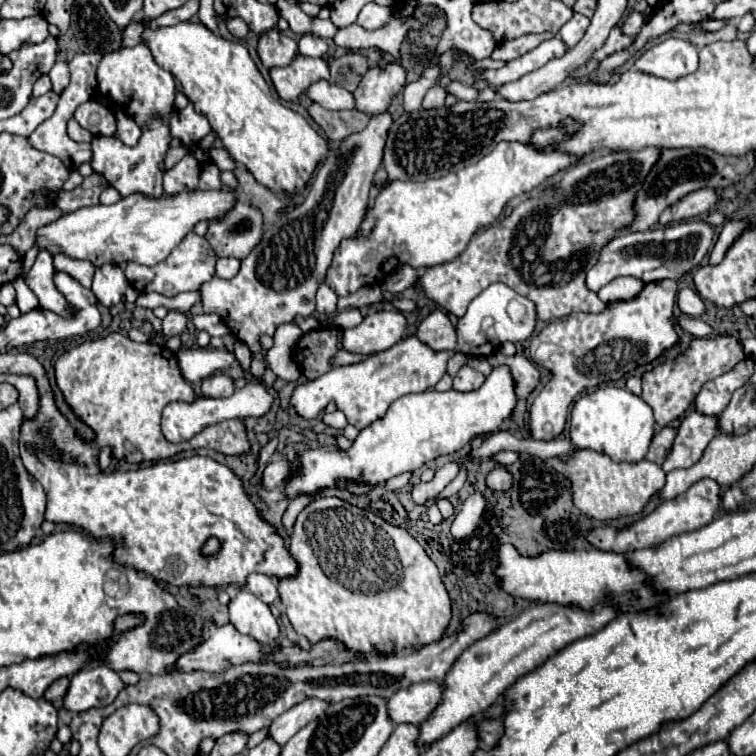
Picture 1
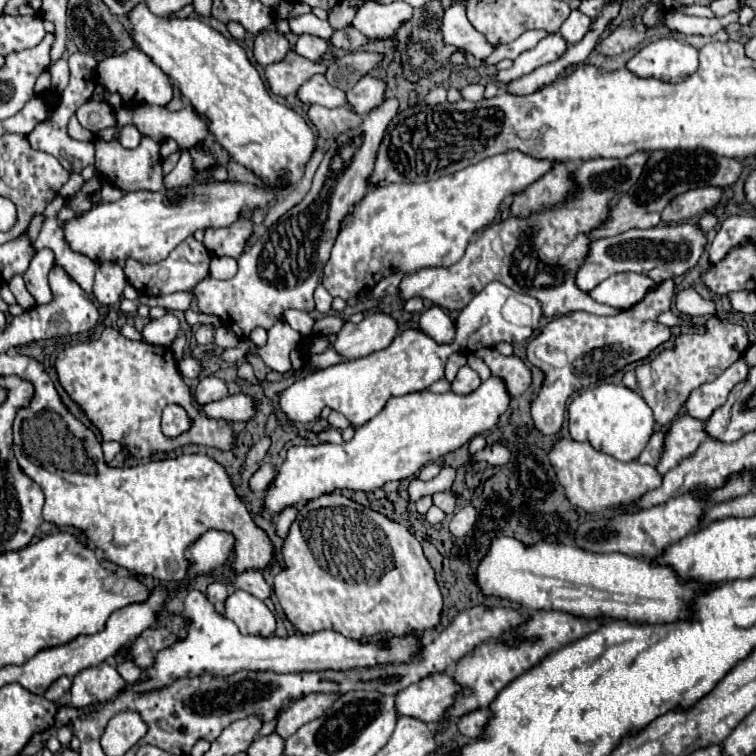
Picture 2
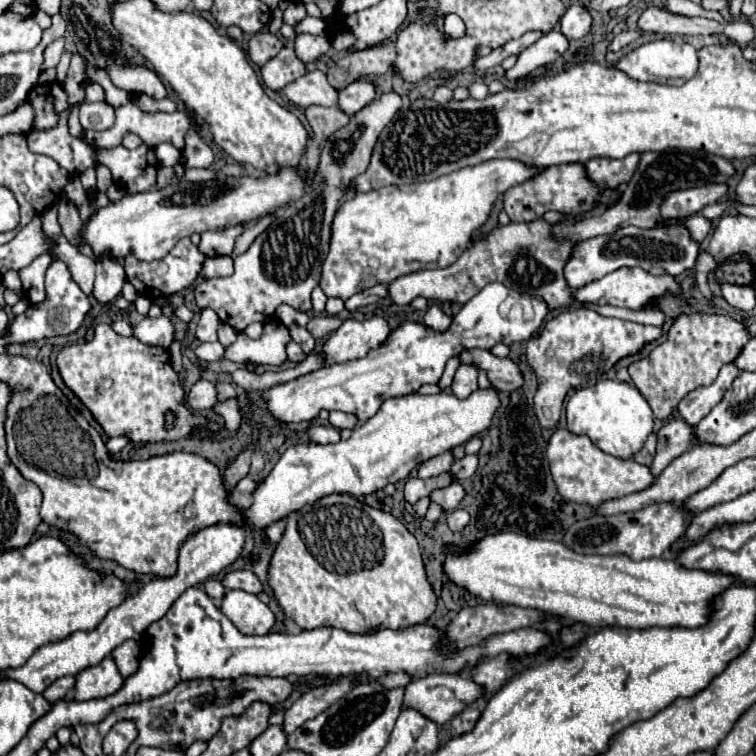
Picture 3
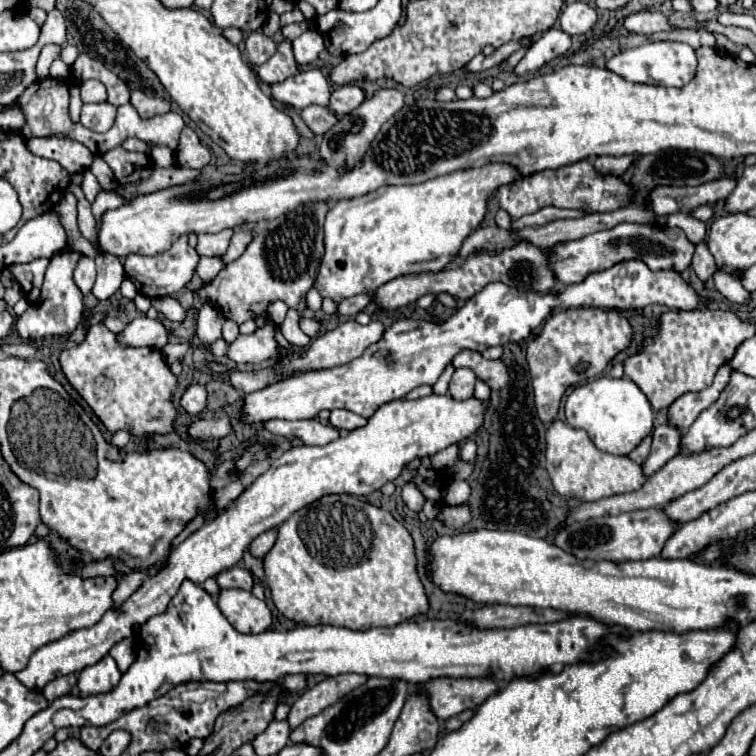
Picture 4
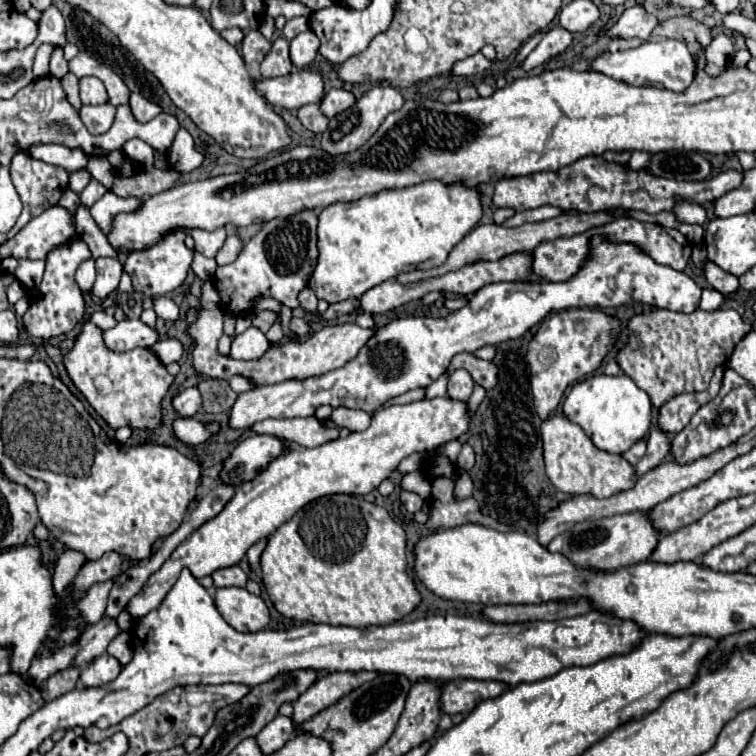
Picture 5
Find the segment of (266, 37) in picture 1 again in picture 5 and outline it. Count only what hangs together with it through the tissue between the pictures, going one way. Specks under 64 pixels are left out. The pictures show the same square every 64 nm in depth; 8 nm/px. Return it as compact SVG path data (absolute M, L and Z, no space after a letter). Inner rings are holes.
M248 30L242 40L242 58L246 64L250 62L262 62L264 54L268 54L272 42L266 40L260 30Z

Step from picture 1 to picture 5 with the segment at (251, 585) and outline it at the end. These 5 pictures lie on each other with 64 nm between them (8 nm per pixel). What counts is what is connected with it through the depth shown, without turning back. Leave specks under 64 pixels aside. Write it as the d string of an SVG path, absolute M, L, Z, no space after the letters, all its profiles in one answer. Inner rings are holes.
M228 566L228 568L216 570L212 574L212 580L214 580L216 588L222 588L222 586L240 586L240 588L244 588L248 576L244 574L244 570L240 566Z

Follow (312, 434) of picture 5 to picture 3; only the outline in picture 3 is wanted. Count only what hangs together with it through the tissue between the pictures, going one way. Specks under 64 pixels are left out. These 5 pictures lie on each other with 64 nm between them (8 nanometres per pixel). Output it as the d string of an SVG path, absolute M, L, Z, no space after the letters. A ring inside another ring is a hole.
M308 426L306 434L316 444L332 444L340 440L340 430L334 426Z

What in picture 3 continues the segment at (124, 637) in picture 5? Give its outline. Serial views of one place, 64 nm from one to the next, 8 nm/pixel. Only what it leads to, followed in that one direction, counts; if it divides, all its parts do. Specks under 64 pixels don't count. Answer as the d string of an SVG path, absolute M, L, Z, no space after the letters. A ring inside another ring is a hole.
M127 640L120 646L116 646L114 652L112 652L112 658L114 658L120 674L124 678L128 678L130 674L134 674L138 670L138 658L140 658L138 642Z

